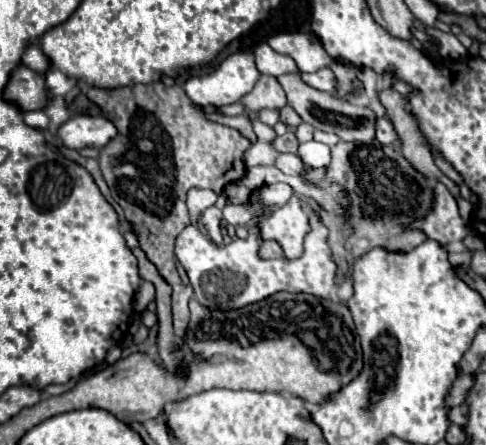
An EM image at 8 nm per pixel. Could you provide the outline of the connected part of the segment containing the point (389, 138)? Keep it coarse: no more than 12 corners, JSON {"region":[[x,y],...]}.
{"region":[[378,119],[376,139],[400,147],[400,139],[388,119]]}

